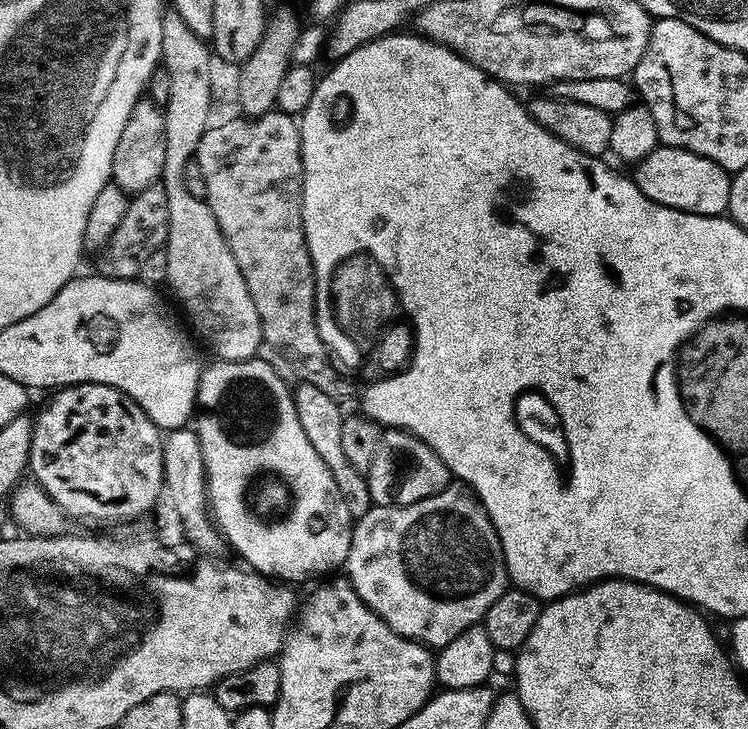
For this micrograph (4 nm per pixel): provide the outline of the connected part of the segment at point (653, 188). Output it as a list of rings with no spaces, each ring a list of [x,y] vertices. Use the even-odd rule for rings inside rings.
[[[657,146],[635,165],[634,179],[638,190],[646,194],[654,204],[674,210],[693,212],[703,216],[722,216],[727,213],[730,202],[732,176],[718,162],[702,158],[690,150]]]

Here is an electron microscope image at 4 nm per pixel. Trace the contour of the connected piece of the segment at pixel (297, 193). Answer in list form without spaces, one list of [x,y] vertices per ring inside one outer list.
[[[279,110],[253,118],[239,118],[226,126],[205,130],[194,159],[206,182],[204,199],[214,218],[218,218],[218,230],[222,230],[230,246],[230,254],[234,254],[234,262],[238,262],[242,278],[246,278],[250,298],[254,298],[262,340],[286,358],[303,383],[318,386],[318,390],[330,394],[330,398],[347,402],[352,396],[352,384],[347,375],[340,376],[341,369],[322,342],[316,325],[316,275],[302,222],[304,167],[299,123]]]

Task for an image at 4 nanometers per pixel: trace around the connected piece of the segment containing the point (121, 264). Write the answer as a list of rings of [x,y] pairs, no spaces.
[[[157,182],[146,186],[146,190],[135,193],[129,199],[126,218],[114,230],[114,238],[99,252],[95,271],[106,278],[134,280],[139,277],[142,265],[150,259],[150,254],[161,251],[168,242],[170,209],[166,207],[166,190]]]

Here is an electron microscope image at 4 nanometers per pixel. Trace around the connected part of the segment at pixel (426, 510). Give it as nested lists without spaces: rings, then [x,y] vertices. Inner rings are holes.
[[[449,486],[438,494],[434,494],[430,498],[422,498],[422,502],[414,502],[407,504],[401,508],[382,508],[374,506],[365,516],[359,517],[355,521],[352,529],[352,541],[350,542],[350,550],[346,561],[346,579],[354,586],[354,590],[358,594],[358,598],[362,598],[362,602],[366,602],[366,606],[370,606],[370,610],[374,610],[374,614],[386,621],[398,633],[407,640],[416,640],[429,650],[439,650],[446,647],[450,642],[454,642],[454,638],[465,635],[469,630],[481,623],[484,616],[490,610],[490,606],[494,606],[494,602],[507,592],[510,587],[510,577],[508,568],[504,564],[504,551],[500,548],[500,539],[496,533],[496,527],[492,524],[492,519],[486,514],[483,504],[476,499],[471,488],[467,486]]]

